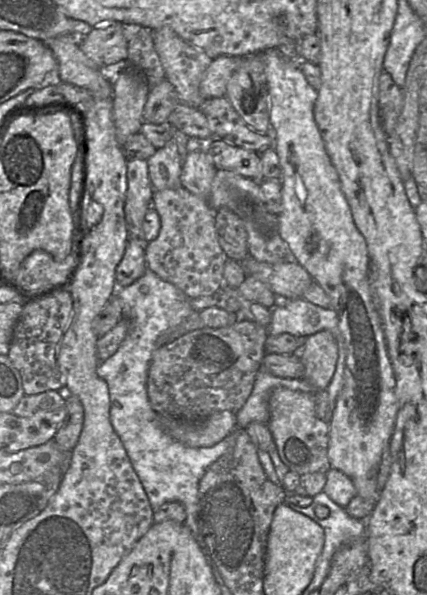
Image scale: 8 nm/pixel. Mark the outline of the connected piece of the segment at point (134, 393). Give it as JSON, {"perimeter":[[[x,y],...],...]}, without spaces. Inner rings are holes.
{"perimeter":[[[147,267],[143,276],[127,287],[117,288],[115,296],[122,301],[122,317],[129,322],[129,330],[117,351],[99,363],[97,375],[108,386],[110,410],[109,418],[113,429],[120,438],[131,465],[136,472],[153,510],[166,502],[179,502],[183,505],[186,519],[184,524],[196,535],[196,512],[198,485],[207,468],[224,454],[230,444],[230,435],[212,447],[191,448],[174,440],[160,425],[160,417],[153,410],[147,395],[149,365],[155,350],[169,342],[167,334],[193,314],[190,298],[175,285],[164,281]]]}

